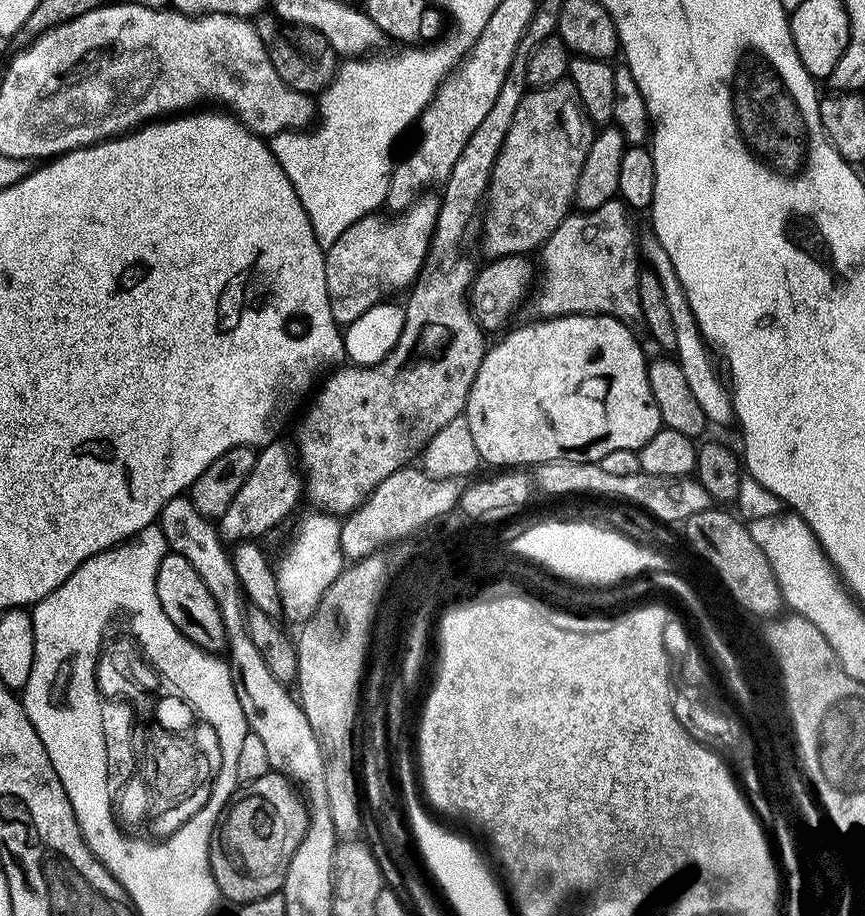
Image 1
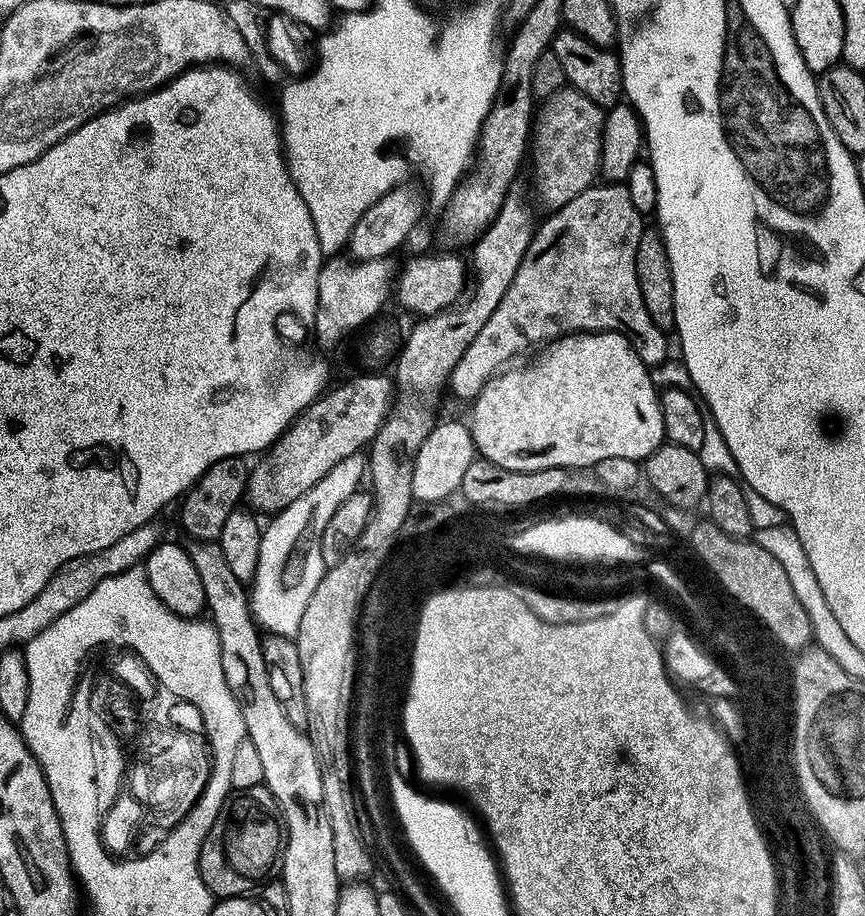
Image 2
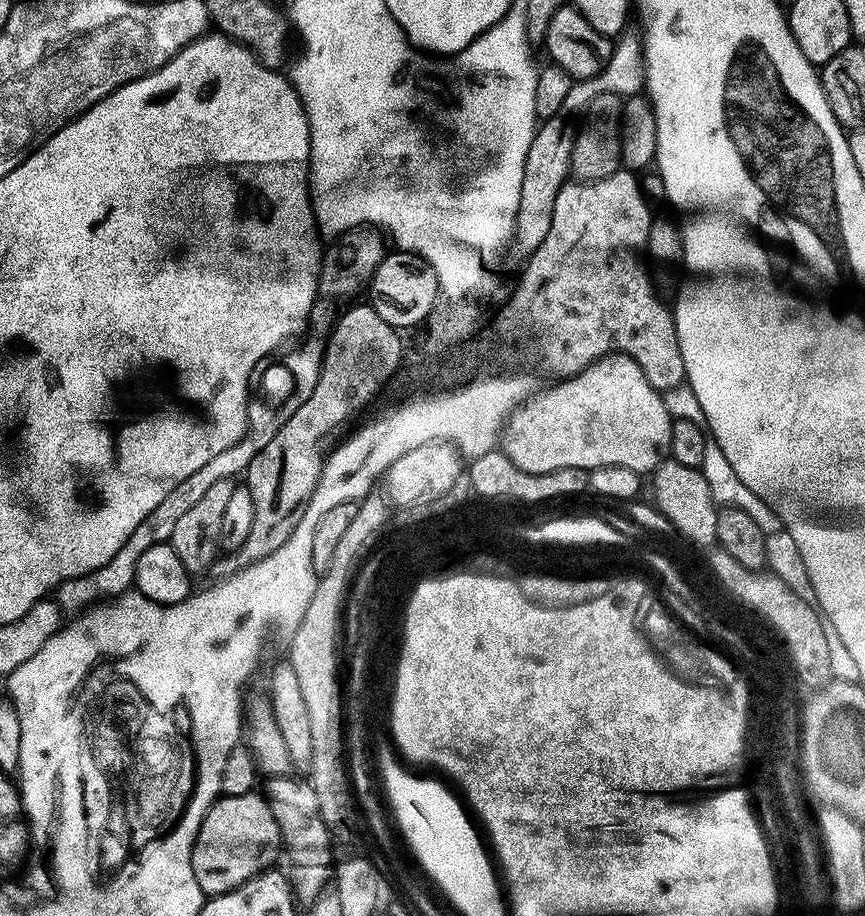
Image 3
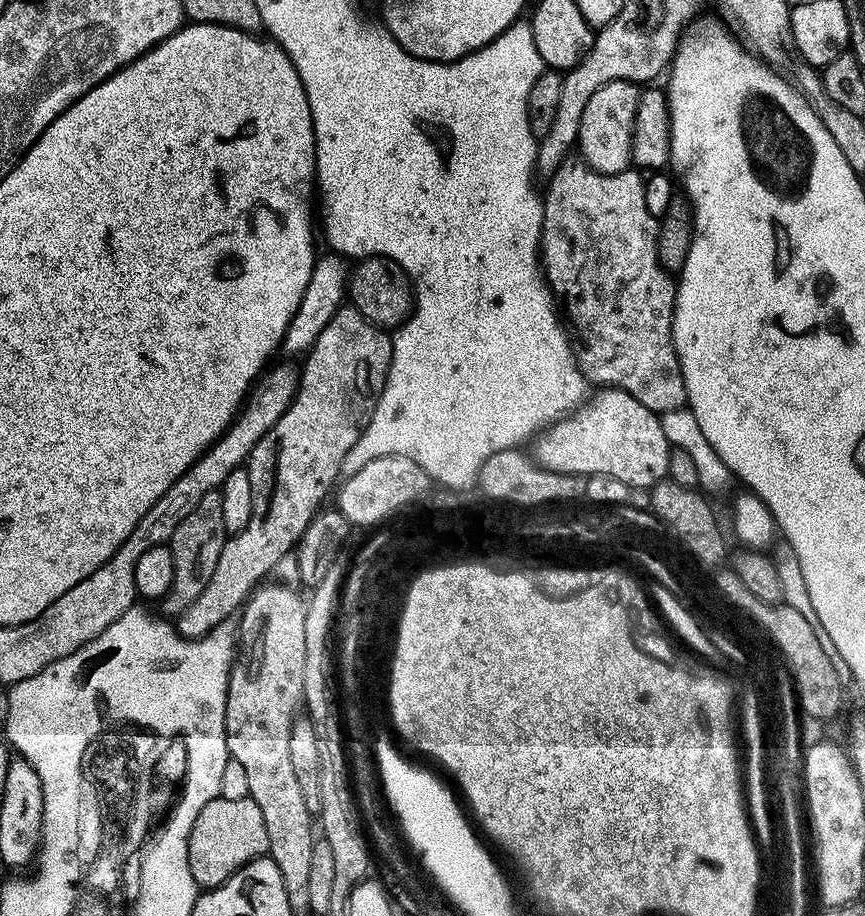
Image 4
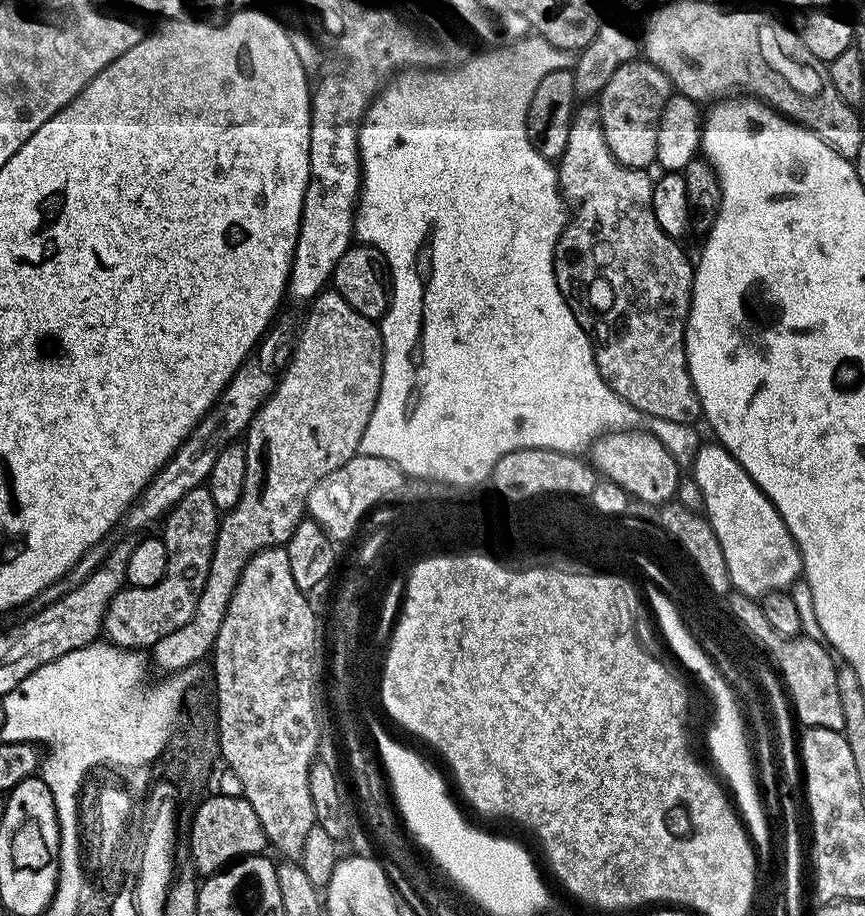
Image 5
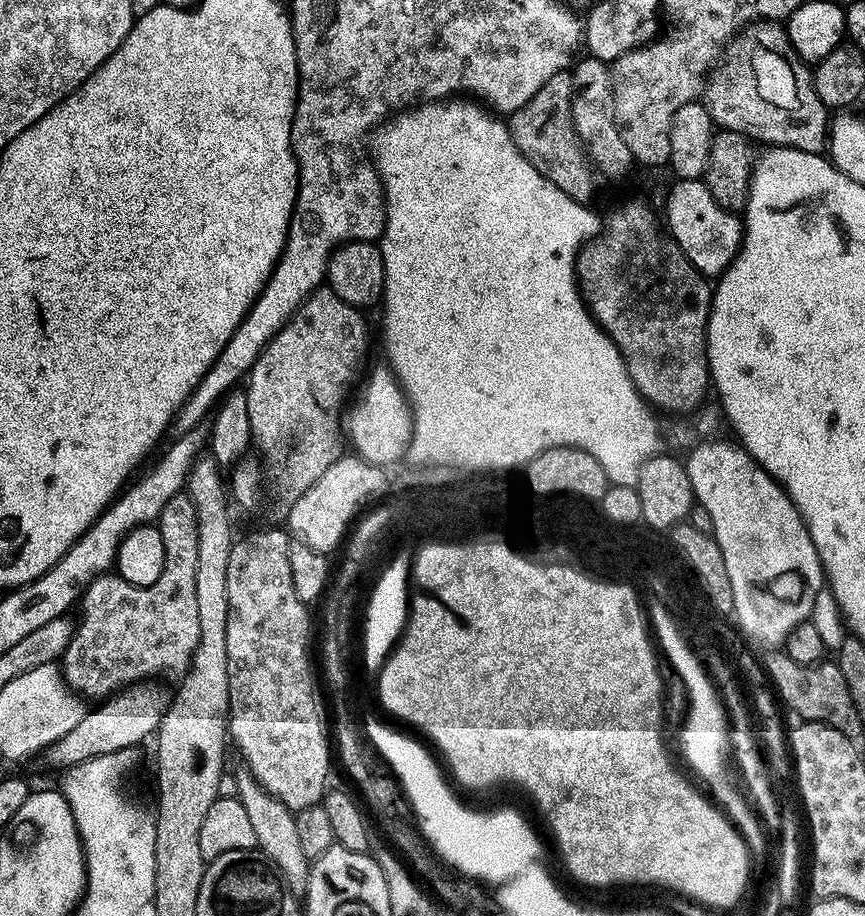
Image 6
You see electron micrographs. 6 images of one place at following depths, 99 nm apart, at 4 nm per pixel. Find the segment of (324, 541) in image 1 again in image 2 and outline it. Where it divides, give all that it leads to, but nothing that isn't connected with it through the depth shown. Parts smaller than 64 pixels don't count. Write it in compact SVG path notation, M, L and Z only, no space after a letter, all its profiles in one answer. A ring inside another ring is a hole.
M359 455L346 458L322 478L302 498L290 502L279 514L273 515L260 533L260 554L256 577L250 581L252 615L265 633L295 637L302 614L310 603L310 594L318 590L318 582L326 571L322 562L322 530L334 515L334 510L361 487L366 464Z

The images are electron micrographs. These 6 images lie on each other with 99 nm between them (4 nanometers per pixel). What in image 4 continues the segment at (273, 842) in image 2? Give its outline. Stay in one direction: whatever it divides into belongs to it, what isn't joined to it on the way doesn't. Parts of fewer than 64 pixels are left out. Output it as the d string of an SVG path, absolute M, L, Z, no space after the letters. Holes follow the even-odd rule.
M221 795L206 802L202 814L198 814L194 822L194 830L190 830L188 853L190 874L194 874L194 882L204 890L225 884L242 866L267 857L266 821L262 818L262 810L258 810L258 802L249 797L229 799Z

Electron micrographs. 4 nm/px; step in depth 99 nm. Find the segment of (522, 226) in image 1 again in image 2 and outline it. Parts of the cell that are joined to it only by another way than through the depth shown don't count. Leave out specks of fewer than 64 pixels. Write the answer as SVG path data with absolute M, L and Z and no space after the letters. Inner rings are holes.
M571 86L561 88L539 105L530 139L530 162L532 158L532 168L536 171L536 196L548 210L566 206L570 198L578 198L578 194L597 183L604 114L605 109Z

